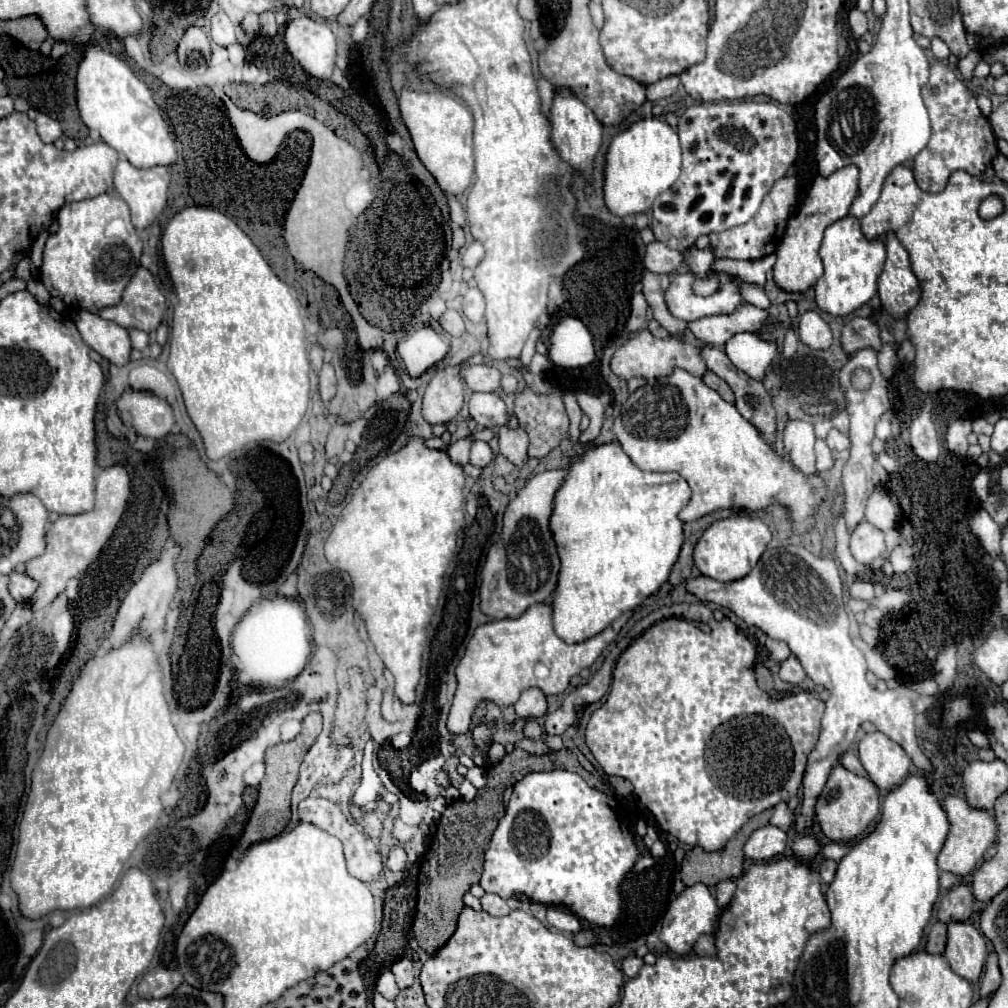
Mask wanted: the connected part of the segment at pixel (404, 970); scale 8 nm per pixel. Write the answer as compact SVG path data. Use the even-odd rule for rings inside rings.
M401 959L397 961L393 967L391 967L393 975L395 975L395 981L399 985L399 989L407 989L413 985L413 979L415 979L415 969L413 969L413 963L409 959Z

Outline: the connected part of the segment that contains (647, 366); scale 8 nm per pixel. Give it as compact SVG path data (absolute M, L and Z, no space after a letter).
M647 329L639 331L635 337L631 337L623 347L619 347L613 355L611 361L611 369L617 377L621 379L631 379L631 377L645 377L645 379L657 379L657 377L667 377L673 373L675 367L681 367L689 373L693 373L695 377L701 377L707 367L703 365L703 359L699 357L699 349L693 347L691 343L679 341L675 337L663 341L663 339L655 339Z

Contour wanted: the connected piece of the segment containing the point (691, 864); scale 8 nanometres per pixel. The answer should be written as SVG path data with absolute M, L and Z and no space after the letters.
M765 811L753 817L743 829L729 841L729 845L715 853L705 853L703 849L695 847L687 853L681 865L681 881L689 887L695 883L703 885L717 885L723 879L737 879L743 873L743 845L747 837L769 823L771 811Z

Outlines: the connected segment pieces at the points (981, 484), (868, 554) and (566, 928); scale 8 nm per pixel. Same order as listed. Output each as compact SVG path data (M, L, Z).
M979 471L979 473L973 477L971 487L973 487L975 495L977 495L981 501L985 501L987 491L989 491L989 471Z
M861 521L857 529L851 533L851 553L863 565L869 565L877 557L881 557L885 553L883 531L879 531L867 521Z
M547 907L547 921L563 933L577 933L581 929L579 919L573 913L559 907Z

